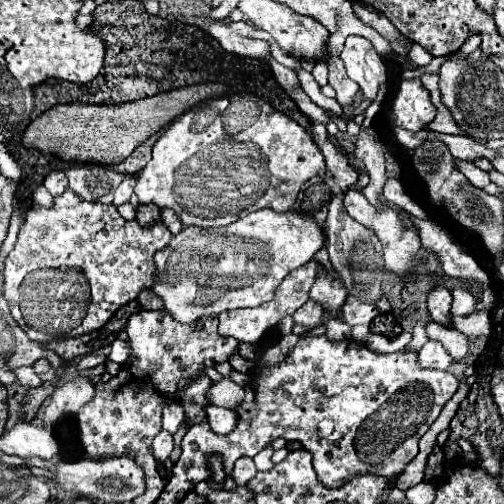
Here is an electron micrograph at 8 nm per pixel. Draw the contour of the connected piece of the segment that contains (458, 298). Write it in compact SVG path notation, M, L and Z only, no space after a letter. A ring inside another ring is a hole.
M464 287L452 289L452 315L470 315L474 309L476 299L468 289Z

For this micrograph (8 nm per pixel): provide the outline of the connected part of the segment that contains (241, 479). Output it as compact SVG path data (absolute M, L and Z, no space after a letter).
M250 457L236 461L234 473L232 473L232 479L236 485L246 485L254 475L256 475L256 467L254 467L254 461Z

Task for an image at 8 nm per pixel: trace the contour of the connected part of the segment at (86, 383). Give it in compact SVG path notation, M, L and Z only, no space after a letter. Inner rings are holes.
M76 377L56 387L44 411L44 425L54 425L62 415L76 413L92 397L94 397L94 385L92 385L92 379L88 377Z

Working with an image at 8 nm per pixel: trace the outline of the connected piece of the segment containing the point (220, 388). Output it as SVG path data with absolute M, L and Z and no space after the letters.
M224 377L210 385L206 399L208 399L208 403L212 403L216 407L236 409L236 405L242 403L242 393L244 393L244 389L240 385L236 385L232 379Z

